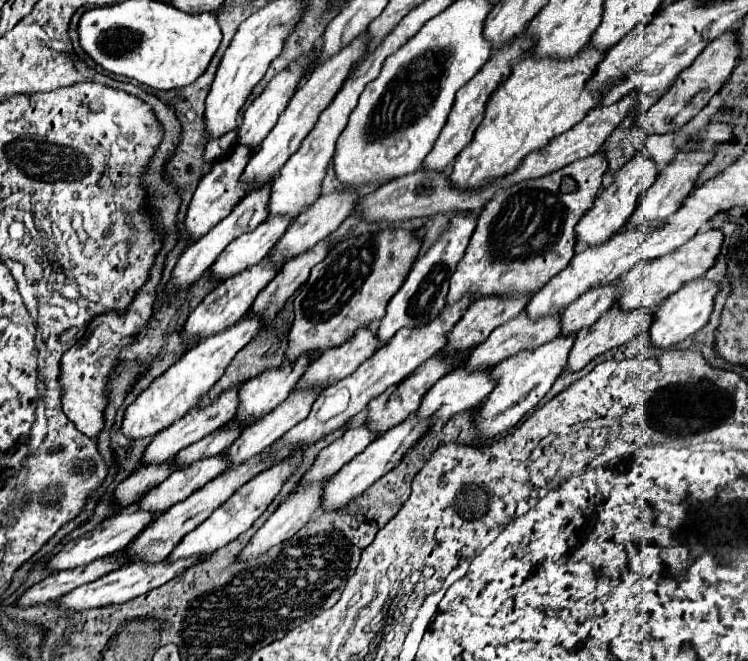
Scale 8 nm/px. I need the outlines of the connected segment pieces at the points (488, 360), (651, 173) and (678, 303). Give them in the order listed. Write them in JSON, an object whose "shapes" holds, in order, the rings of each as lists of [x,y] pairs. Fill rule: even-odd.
{"shapes":[[[[520,312],[516,318],[504,322],[502,326],[498,326],[498,328],[490,334],[490,338],[488,338],[486,342],[482,342],[480,346],[476,346],[474,352],[470,354],[466,366],[472,368],[472,370],[476,370],[476,368],[480,368],[480,366],[498,364],[498,362],[502,362],[502,360],[506,360],[506,358],[518,354],[520,350],[532,350],[532,348],[536,348],[536,346],[542,346],[542,344],[554,340],[554,338],[560,334],[560,328],[562,328],[560,320],[562,320],[560,314],[550,314],[550,318],[538,318],[538,322],[534,322],[532,318],[526,318],[526,312]]],[[[638,150],[636,156],[632,156],[618,172],[612,174],[612,180],[596,194],[592,208],[586,210],[586,214],[580,218],[580,222],[576,226],[578,242],[586,244],[586,246],[598,246],[598,244],[604,244],[620,228],[624,228],[630,214],[636,210],[638,198],[654,184],[658,174],[660,174],[660,170],[658,170],[656,162],[648,156],[648,152]]],[[[698,278],[698,280],[682,286],[678,292],[670,294],[664,300],[664,304],[658,308],[658,312],[654,314],[654,324],[650,328],[652,344],[658,348],[670,348],[670,346],[682,342],[684,338],[688,338],[690,334],[698,332],[702,326],[706,326],[710,320],[714,298],[718,292],[720,292],[720,284],[716,280]]]]}

